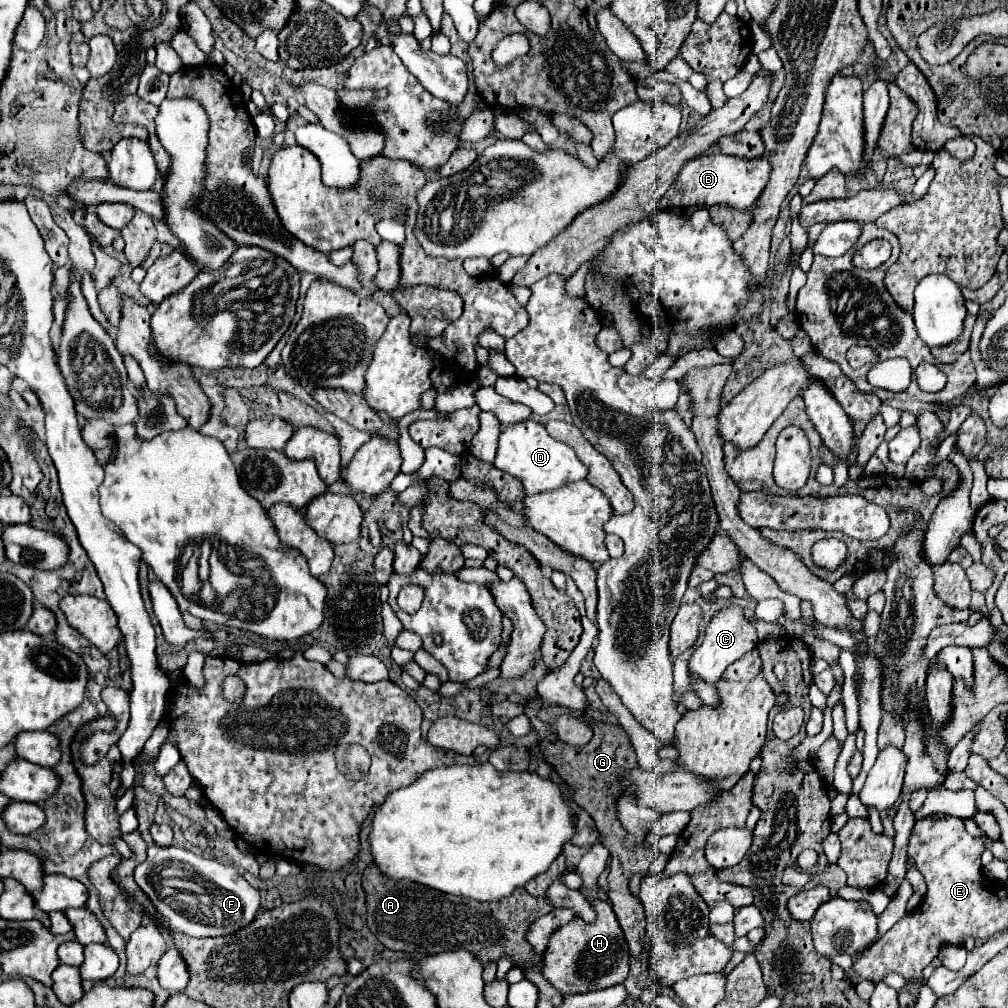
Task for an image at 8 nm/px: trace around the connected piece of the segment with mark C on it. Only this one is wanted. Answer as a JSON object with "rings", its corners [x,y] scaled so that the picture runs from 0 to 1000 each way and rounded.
{"rings":[[[725,599],[717,605],[713,605],[705,617],[699,623],[699,631],[697,637],[693,639],[691,647],[686,651],[684,655],[684,665],[691,671],[695,671],[701,677],[711,677],[715,673],[715,669],[721,665],[723,659],[727,659],[729,655],[733,655],[737,649],[741,649],[743,645],[747,645],[751,641],[751,629],[749,623],[743,619],[743,615],[737,609],[737,603],[731,599]]]}

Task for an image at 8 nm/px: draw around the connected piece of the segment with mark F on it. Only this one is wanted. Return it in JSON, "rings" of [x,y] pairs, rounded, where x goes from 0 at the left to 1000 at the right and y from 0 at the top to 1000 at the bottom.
{"rings":[[[156,837],[148,839],[146,853],[134,861],[132,871],[134,871],[136,879],[148,889],[148,893],[152,893],[152,899],[156,901],[156,905],[160,905],[162,913],[172,923],[182,925],[186,929],[203,931],[203,929],[231,927],[233,923],[243,921],[243,917],[249,917],[253,913],[255,905],[259,903],[257,883],[251,881],[231,859],[223,859],[211,851],[199,851],[199,849],[186,845],[182,841],[174,841],[174,839],[160,841]]]}

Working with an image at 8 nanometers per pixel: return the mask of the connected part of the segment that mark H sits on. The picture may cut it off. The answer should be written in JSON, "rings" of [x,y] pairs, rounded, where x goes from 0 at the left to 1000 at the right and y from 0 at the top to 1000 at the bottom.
{"rings":[[[592,891],[586,895],[586,899],[592,911],[588,915],[580,915],[578,911],[570,909],[566,915],[559,917],[547,927],[545,938],[539,946],[539,968],[559,988],[610,978],[620,974],[624,966],[624,938],[606,897]]]}

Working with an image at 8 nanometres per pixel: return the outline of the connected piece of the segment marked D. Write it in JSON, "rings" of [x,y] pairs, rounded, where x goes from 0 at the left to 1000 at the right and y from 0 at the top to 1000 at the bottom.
{"rings":[[[521,417],[517,421],[499,425],[499,429],[495,433],[493,452],[491,452],[491,464],[499,466],[507,472],[517,474],[523,490],[535,490],[535,488],[551,486],[551,484],[557,484],[564,478],[578,476],[584,470],[582,464],[568,450],[568,444],[547,435],[541,421],[531,419],[531,417]]]}

